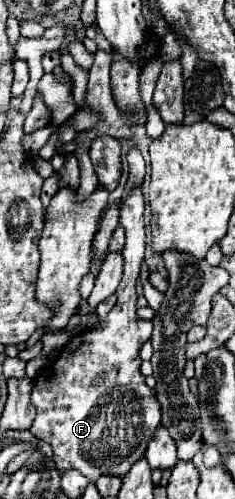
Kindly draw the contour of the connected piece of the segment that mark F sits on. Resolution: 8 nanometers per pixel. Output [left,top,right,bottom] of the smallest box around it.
[30,187,160,483]

